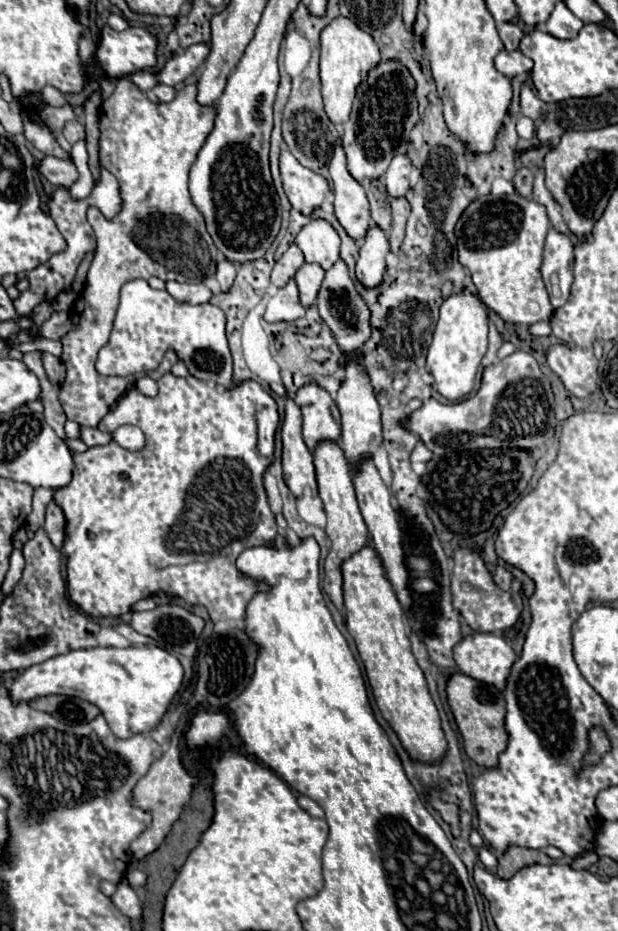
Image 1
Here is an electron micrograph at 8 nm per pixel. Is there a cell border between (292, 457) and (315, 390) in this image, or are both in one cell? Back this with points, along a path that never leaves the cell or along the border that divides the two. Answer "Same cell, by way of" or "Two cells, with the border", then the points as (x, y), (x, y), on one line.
Two cells, with the border (293, 395), (295, 404), (297, 404), (297, 406), (301, 409), (303, 440), (312, 451)

